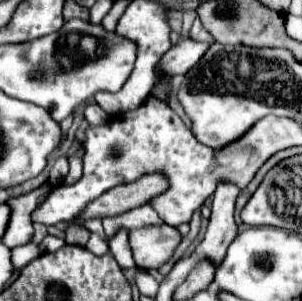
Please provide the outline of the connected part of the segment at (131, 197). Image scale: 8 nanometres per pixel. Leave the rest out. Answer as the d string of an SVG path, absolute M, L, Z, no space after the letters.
M160 173L144 175L134 183L118 185L106 193L102 193L94 201L90 201L78 215L78 221L86 223L96 217L102 219L102 217L122 215L134 207L148 203L152 197L156 197L162 191L166 191L166 179Z

